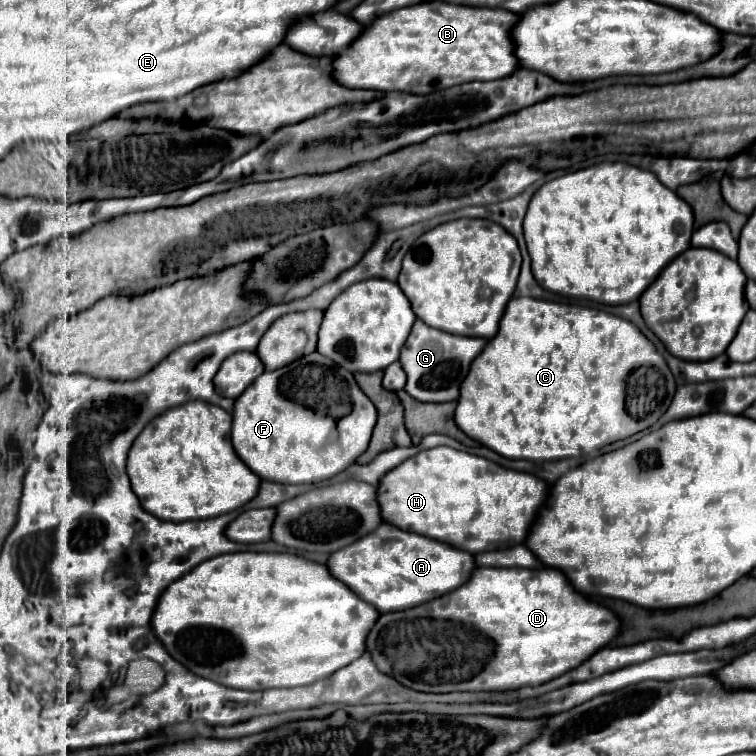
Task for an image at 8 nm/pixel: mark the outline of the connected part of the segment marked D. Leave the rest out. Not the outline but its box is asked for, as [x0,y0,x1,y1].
[366,568,620,692]

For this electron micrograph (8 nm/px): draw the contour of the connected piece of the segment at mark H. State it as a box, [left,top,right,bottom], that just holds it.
[376,446,546,554]

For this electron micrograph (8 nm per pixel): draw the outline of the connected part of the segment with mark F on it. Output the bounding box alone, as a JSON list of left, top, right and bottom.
[232,352,376,484]

